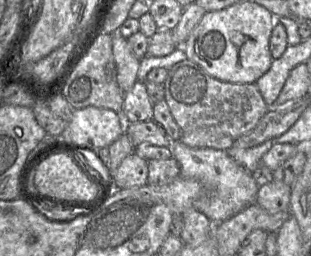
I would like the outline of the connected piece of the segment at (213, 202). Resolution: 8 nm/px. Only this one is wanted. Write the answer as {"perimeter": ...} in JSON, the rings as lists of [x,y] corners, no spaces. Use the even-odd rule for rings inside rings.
{"perimeter":[[[181,141],[170,145],[172,158],[180,166],[180,176],[198,181],[205,194],[192,206],[206,215],[214,224],[230,219],[249,205],[255,203],[260,180],[256,174],[236,163],[227,151],[213,148],[191,148]]]}

